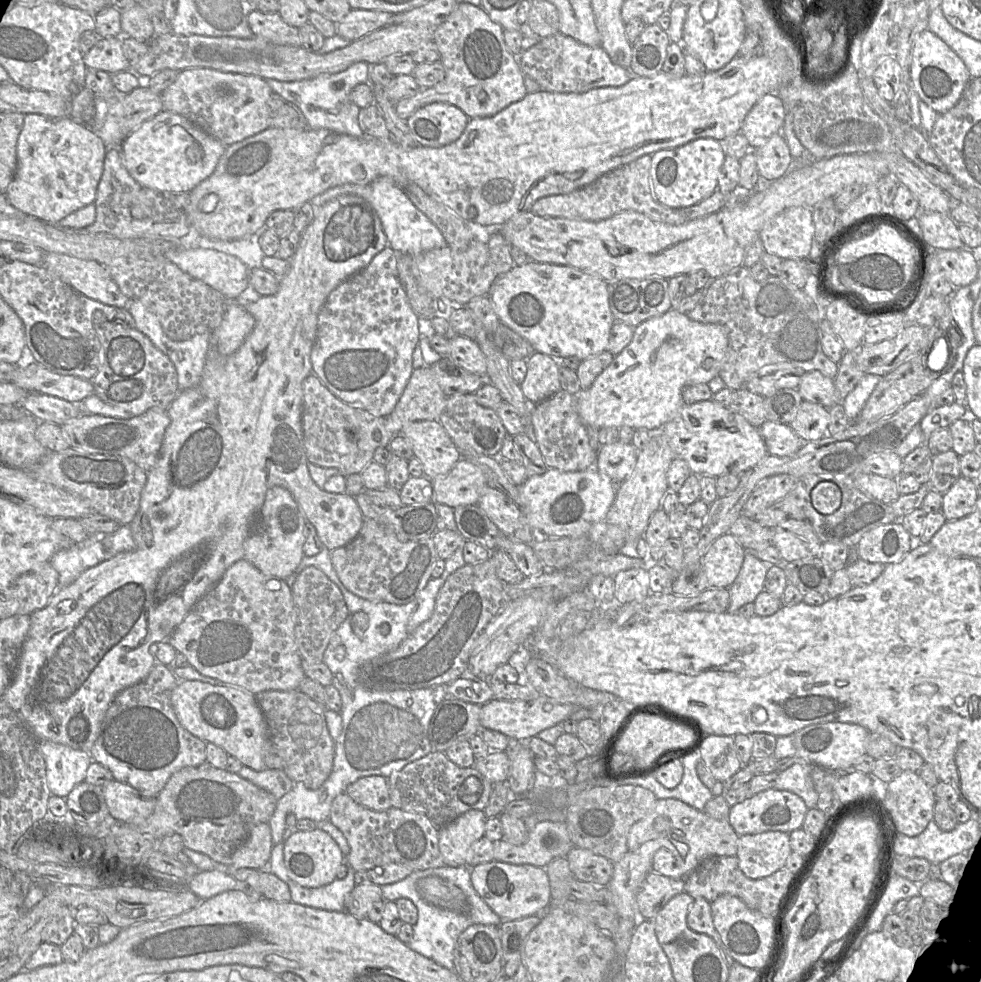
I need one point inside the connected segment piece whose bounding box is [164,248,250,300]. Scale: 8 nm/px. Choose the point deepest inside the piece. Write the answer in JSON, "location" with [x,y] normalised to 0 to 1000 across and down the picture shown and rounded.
{"location":[230,278]}

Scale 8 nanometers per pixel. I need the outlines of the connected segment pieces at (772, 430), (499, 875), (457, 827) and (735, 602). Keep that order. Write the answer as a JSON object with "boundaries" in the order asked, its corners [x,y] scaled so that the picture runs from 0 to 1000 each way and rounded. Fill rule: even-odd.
{"boundaries":[[[[781,429],[773,436],[786,464],[803,464],[811,461],[820,449],[803,432]]],[[[512,877],[490,879],[479,884],[483,905],[512,938],[552,931],[562,920],[561,898],[556,884]]],[[[482,824],[448,842],[448,866],[455,882],[478,882],[482,860],[494,851],[495,835],[491,825]]],[[[760,561],[752,587],[741,599],[744,605],[744,615],[740,623],[751,624],[757,616],[768,614],[771,608],[779,602],[782,581],[788,575],[778,572]]]]}

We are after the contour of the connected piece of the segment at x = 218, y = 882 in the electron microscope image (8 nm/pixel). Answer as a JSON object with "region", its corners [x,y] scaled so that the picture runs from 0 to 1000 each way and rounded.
{"region":[[[226,883],[215,887],[204,887],[191,897],[191,905],[205,916],[214,915],[234,906],[250,908],[251,902],[254,901],[241,896]]]}

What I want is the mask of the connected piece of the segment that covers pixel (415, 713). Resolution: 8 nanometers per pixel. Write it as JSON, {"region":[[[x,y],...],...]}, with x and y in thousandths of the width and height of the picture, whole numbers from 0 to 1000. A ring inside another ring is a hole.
{"region":[[[330,557],[320,566],[310,565],[301,582],[291,590],[291,592],[297,598],[303,586],[308,580],[312,577],[320,576],[328,581],[347,600],[356,621],[355,628],[337,648],[329,667],[329,675],[332,676],[339,687],[338,699],[346,704],[349,713],[349,721],[346,726],[333,721],[331,722],[331,733],[336,749],[341,755],[341,766],[337,788],[328,800],[330,800],[332,812],[338,813],[339,816],[341,812],[352,807],[355,799],[366,792],[380,789],[396,792],[399,788],[408,785],[415,778],[441,765],[436,752],[437,736],[445,719],[442,714],[441,700],[423,703],[378,704],[371,701],[365,695],[365,686],[367,680],[373,674],[404,661],[428,635],[439,628],[449,599],[459,585],[475,573],[472,567],[472,557],[467,557],[462,565],[454,570],[454,579],[449,588],[439,589],[420,612],[415,615],[406,616],[373,611],[354,601],[338,575],[336,564],[337,561]],[[366,622],[372,623],[376,629],[376,637],[369,648],[361,646],[358,640],[359,626]]]}

